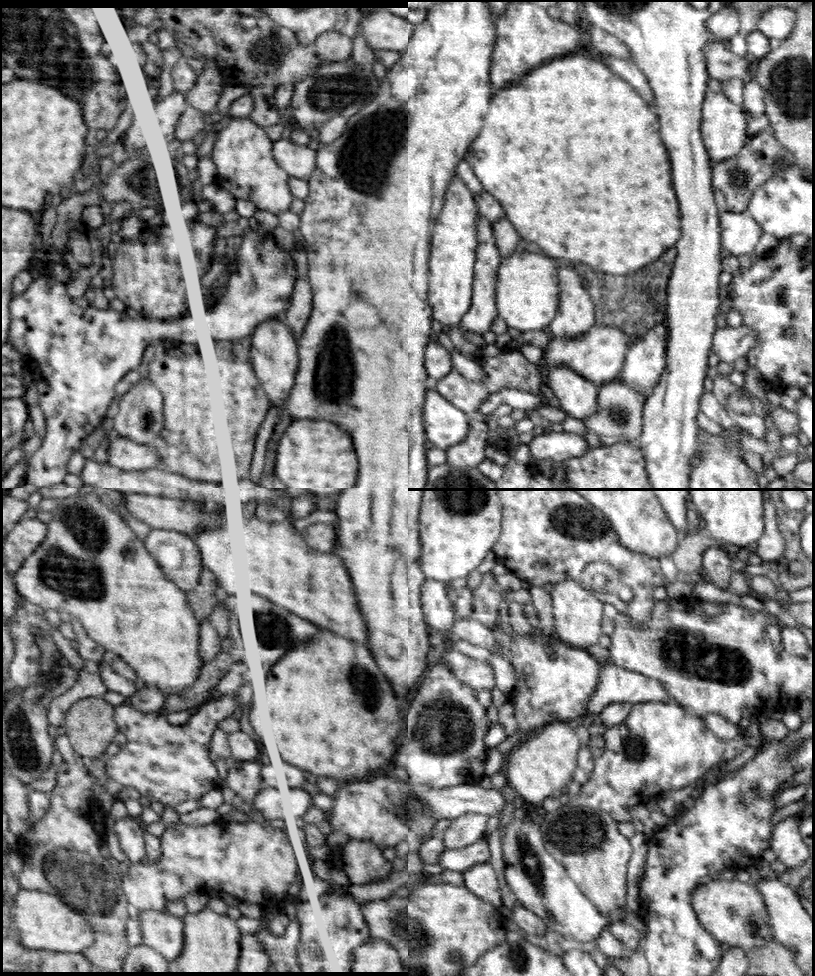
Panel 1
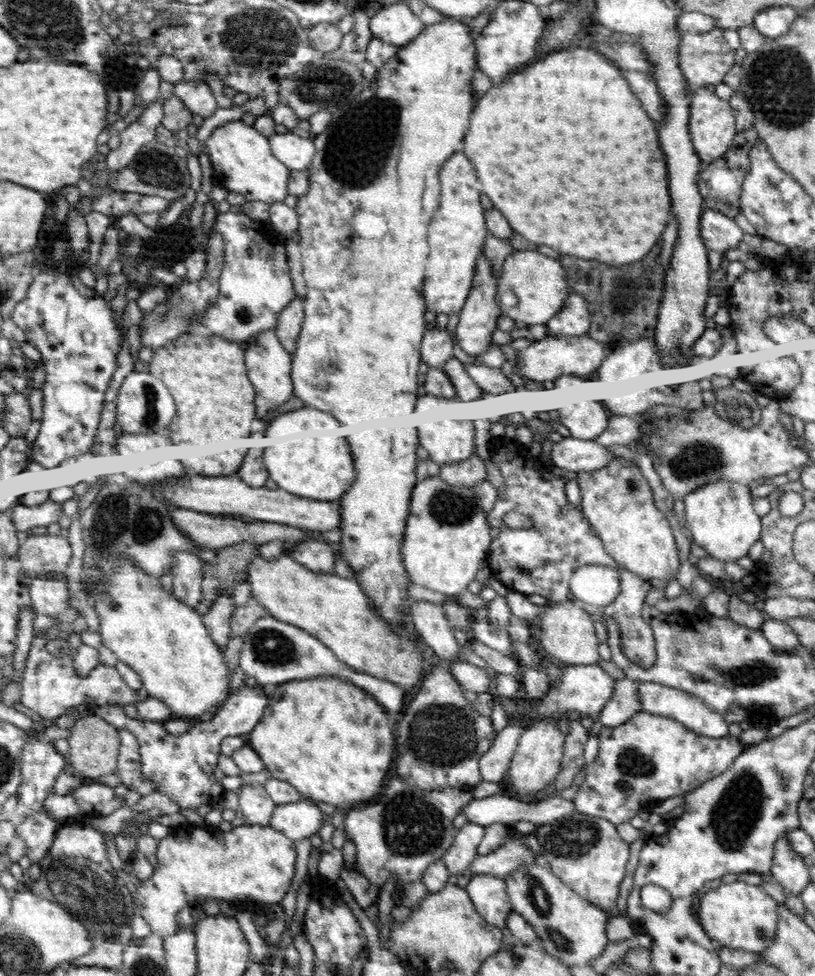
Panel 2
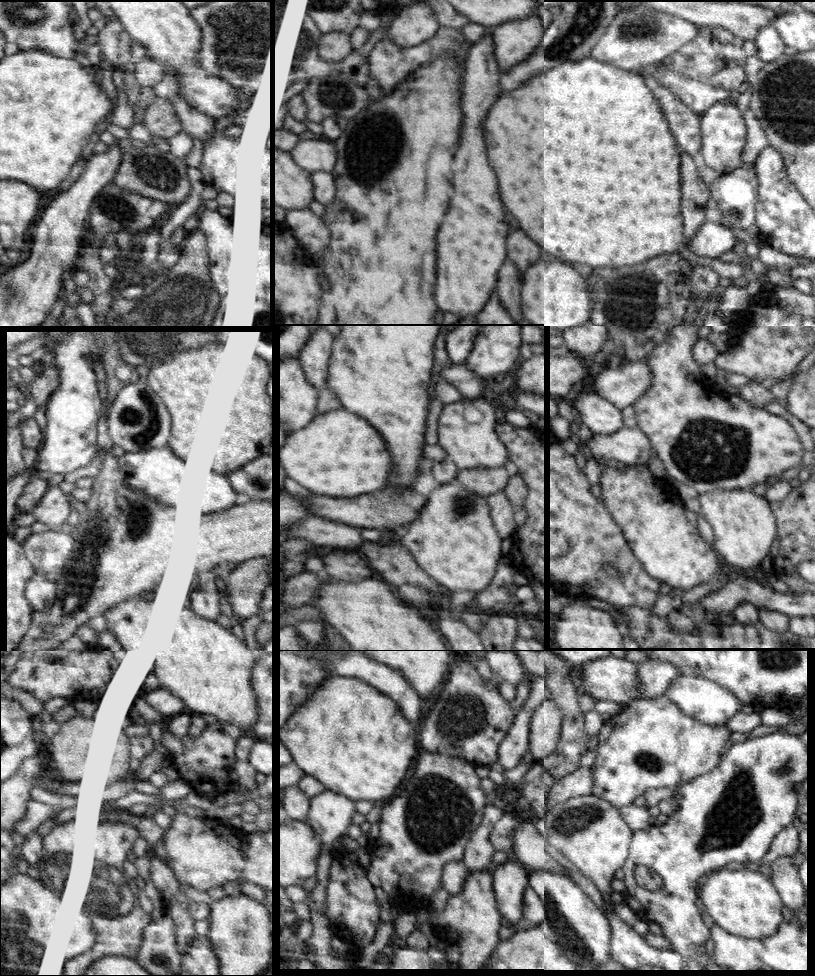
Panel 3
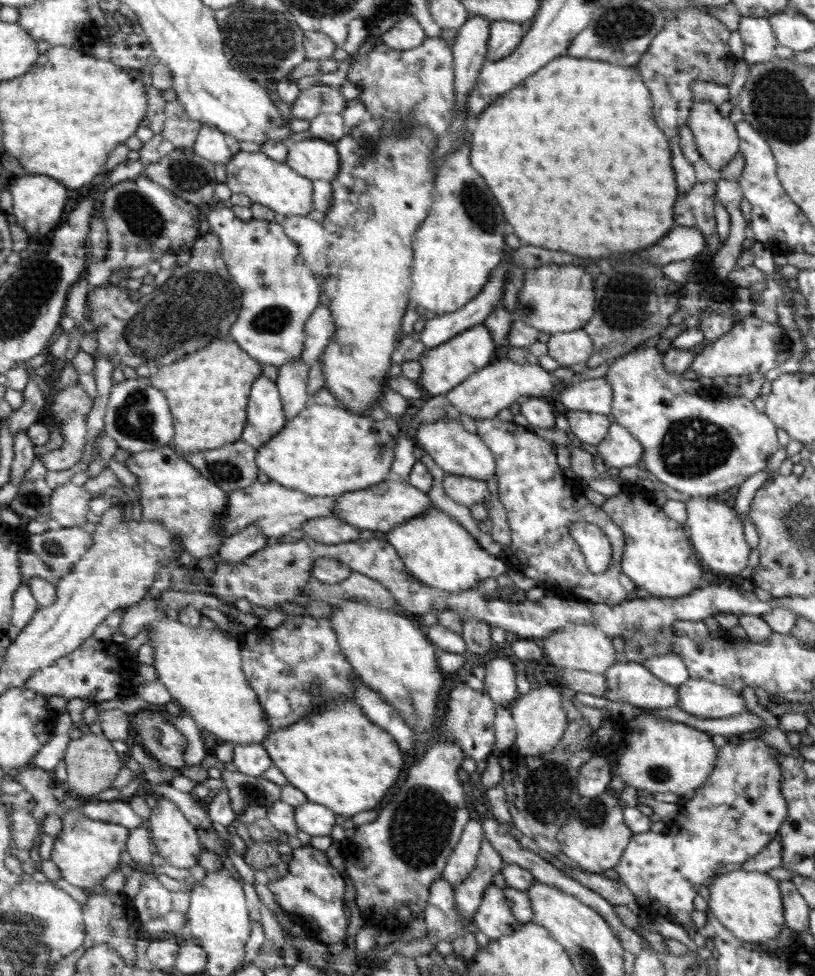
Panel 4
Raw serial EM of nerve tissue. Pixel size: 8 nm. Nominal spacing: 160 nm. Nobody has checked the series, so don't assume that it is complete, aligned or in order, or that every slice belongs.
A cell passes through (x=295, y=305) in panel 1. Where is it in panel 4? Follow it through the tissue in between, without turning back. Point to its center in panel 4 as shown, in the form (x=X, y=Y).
(x=292, y=380)

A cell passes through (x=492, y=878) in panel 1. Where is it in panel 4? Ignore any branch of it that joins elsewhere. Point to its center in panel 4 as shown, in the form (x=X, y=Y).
(x=494, y=918)

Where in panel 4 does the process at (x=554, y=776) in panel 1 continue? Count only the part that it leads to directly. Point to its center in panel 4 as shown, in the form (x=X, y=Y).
(x=539, y=721)

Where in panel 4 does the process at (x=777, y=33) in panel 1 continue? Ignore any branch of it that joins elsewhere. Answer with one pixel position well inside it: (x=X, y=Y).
(x=792, y=29)

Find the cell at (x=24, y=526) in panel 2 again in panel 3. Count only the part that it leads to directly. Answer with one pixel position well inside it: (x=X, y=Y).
(x=54, y=510)

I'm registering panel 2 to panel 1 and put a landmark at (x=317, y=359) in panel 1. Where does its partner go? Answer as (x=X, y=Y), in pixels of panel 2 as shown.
(x=307, y=352)

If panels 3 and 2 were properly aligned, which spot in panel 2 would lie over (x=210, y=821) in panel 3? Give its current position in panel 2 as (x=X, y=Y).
(x=194, y=826)

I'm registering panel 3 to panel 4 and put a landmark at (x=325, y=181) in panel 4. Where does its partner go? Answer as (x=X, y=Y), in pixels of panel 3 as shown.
(x=337, y=181)

